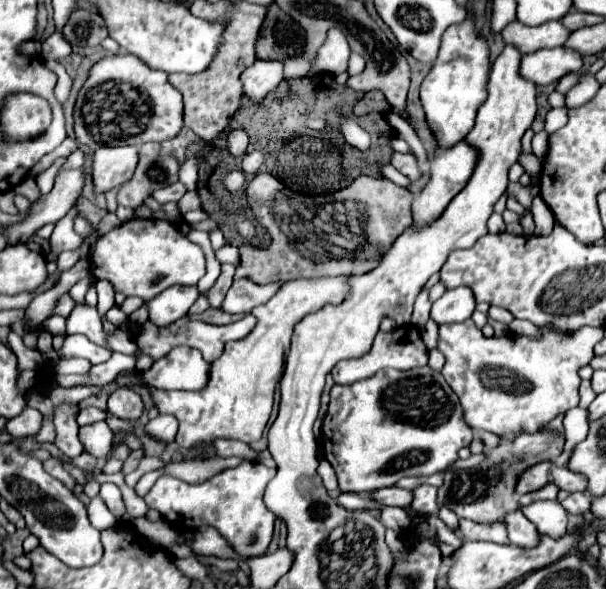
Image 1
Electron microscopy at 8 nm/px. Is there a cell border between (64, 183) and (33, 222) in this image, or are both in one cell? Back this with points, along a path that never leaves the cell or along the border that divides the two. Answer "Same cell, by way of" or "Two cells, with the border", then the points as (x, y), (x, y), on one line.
Same cell, by way of (55, 203)

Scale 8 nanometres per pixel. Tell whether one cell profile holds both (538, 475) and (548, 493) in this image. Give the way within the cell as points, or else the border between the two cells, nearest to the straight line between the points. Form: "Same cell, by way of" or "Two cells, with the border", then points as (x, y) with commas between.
Two cells, with the border (518, 498), (520, 498), (522, 495), (528, 494), (529, 492), (540, 490), (542, 487), (545, 487), (551, 480)

